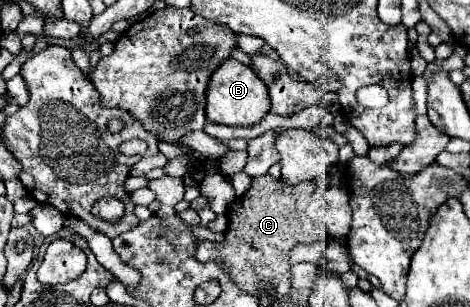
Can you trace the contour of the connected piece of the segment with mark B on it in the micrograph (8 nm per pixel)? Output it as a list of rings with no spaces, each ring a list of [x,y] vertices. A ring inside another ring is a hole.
[[[227,59],[223,67],[215,71],[207,89],[207,119],[211,123],[221,125],[241,125],[253,127],[257,125],[271,109],[271,99],[263,81],[255,75],[253,69],[245,67],[235,59]]]

